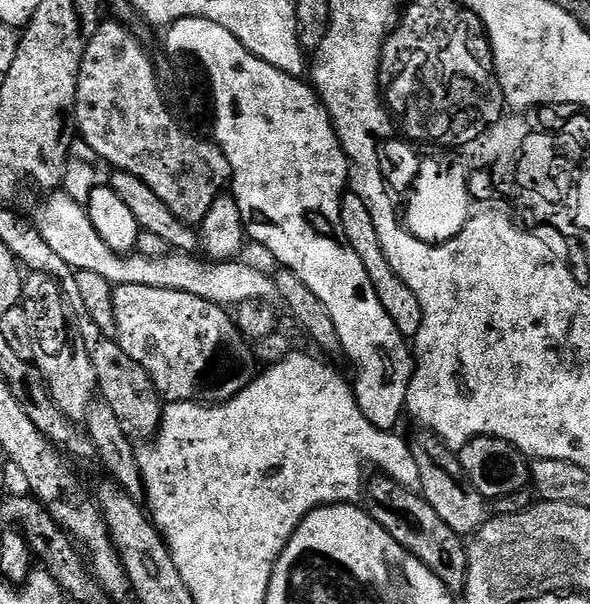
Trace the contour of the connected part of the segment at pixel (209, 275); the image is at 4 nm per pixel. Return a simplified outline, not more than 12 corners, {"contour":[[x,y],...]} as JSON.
{"contour":[[53,192],[37,231],[74,272],[191,292],[226,308],[273,302],[242,260],[116,254],[88,209]]}

